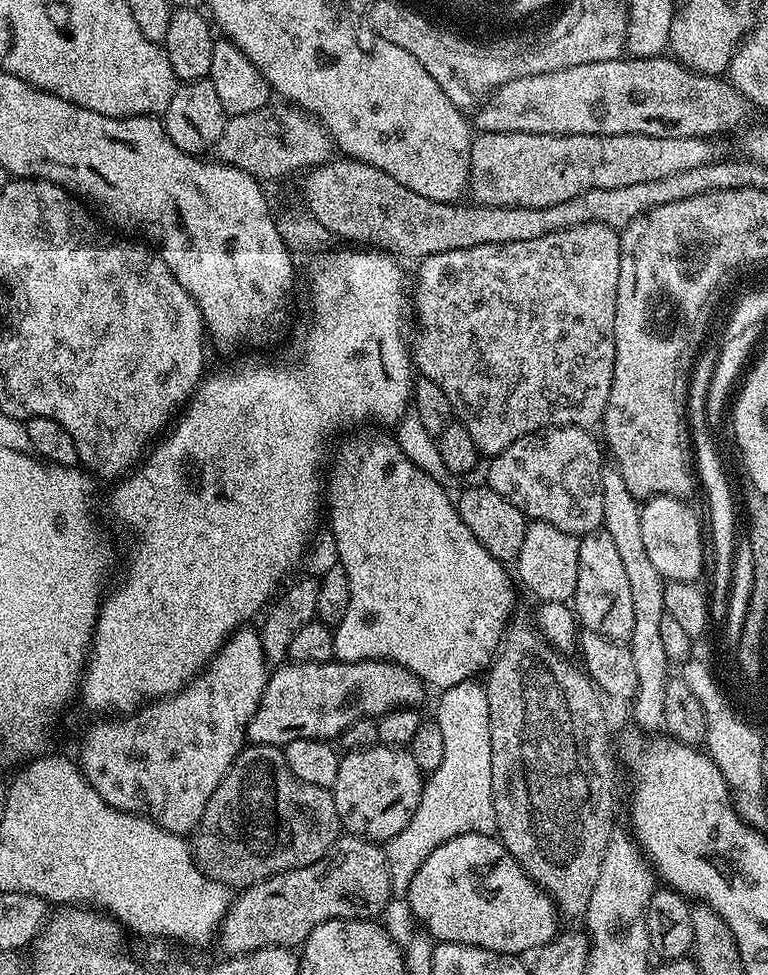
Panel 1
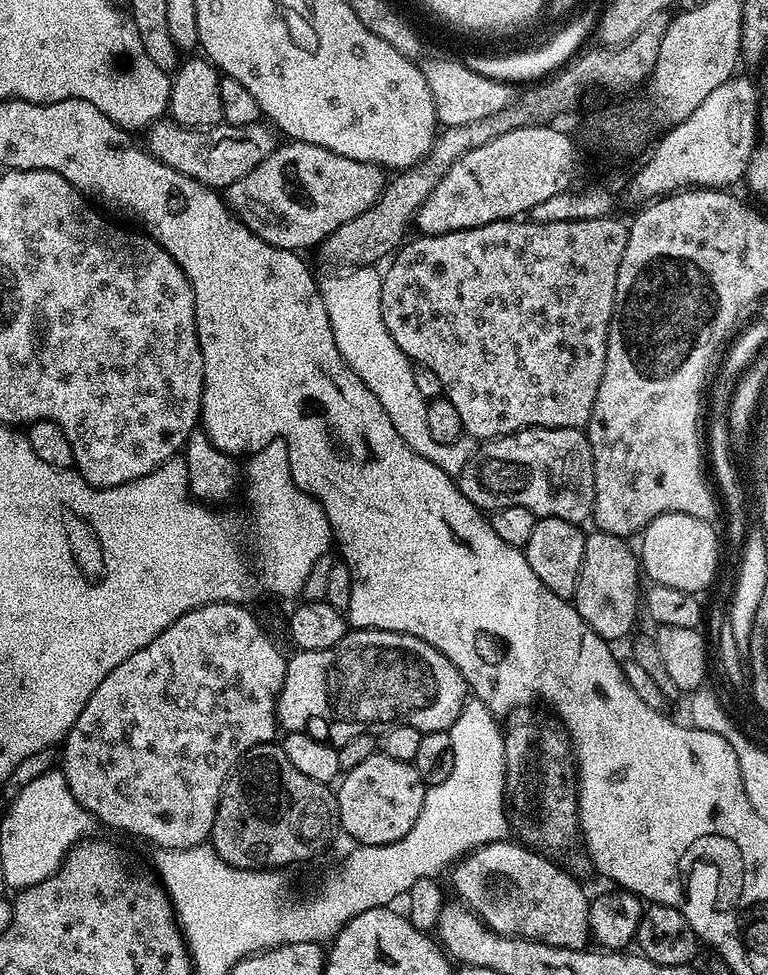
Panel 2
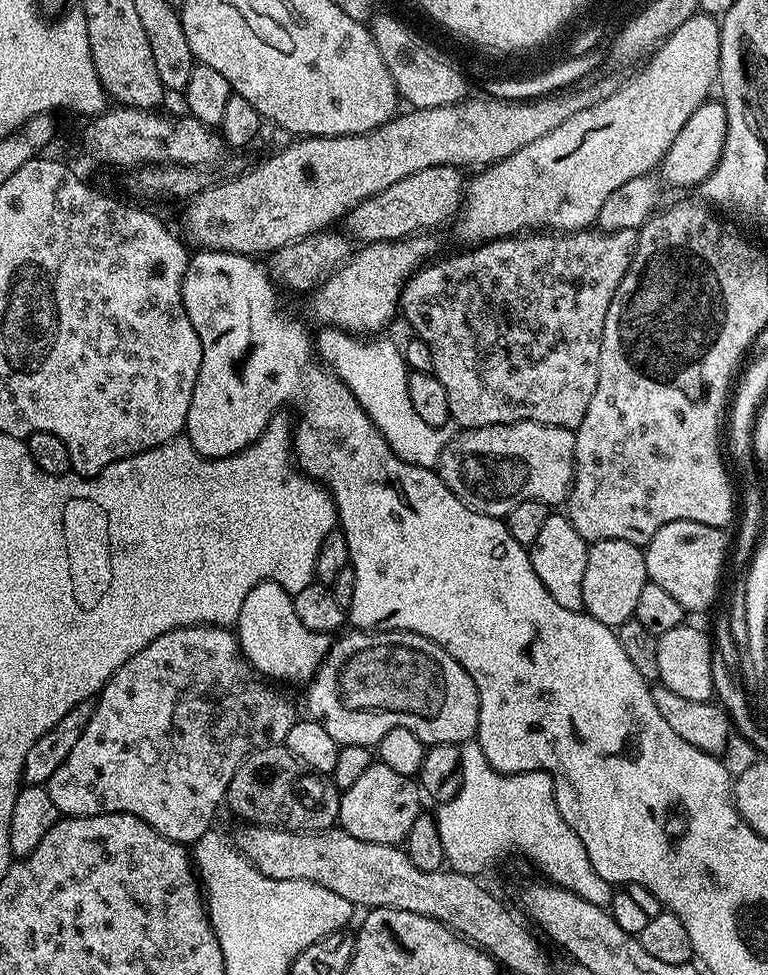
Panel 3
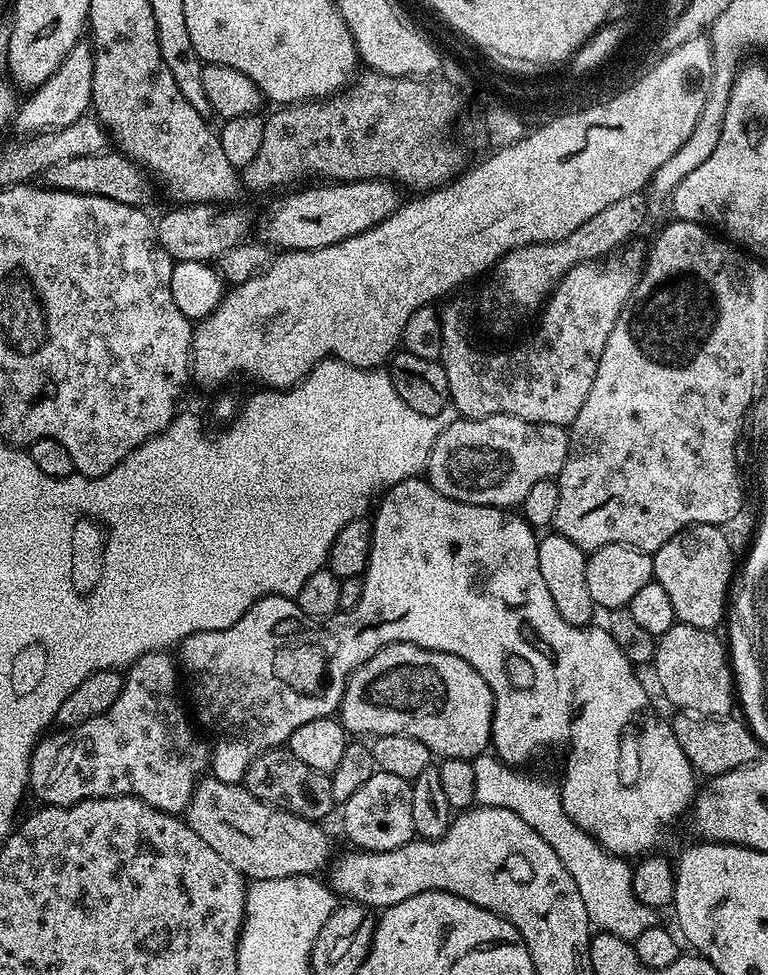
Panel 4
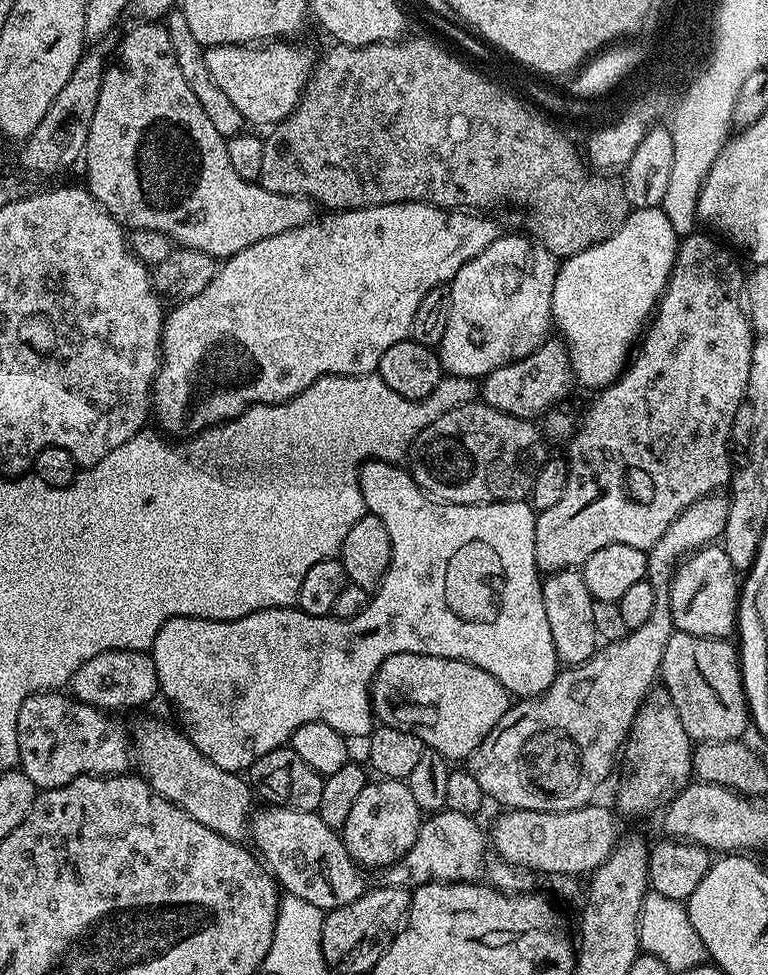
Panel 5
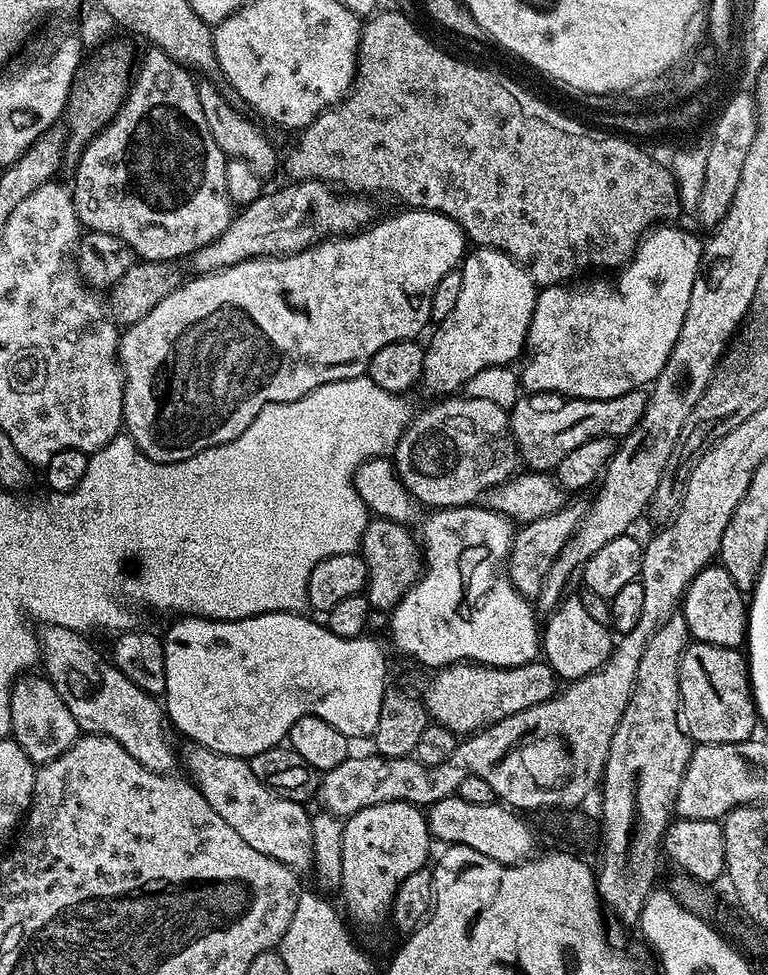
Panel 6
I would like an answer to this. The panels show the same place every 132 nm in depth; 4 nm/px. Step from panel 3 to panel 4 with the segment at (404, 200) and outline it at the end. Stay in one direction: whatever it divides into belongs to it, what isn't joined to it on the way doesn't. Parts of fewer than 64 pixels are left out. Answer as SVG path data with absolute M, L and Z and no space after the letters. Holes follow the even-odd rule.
M349 180L347 182L320 182L317 188L304 188L301 192L292 192L272 204L264 212L260 220L259 239L276 250L318 250L322 246L334 246L334 242L342 242L352 238L354 234L362 234L378 222L382 222L389 214L396 211L402 203L397 185L390 180Z

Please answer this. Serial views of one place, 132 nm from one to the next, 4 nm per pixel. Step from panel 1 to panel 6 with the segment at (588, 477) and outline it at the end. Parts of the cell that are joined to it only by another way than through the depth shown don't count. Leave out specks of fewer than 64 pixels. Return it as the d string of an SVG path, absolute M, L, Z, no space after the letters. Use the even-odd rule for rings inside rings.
M463 394L441 400L444 401L426 409L421 416L419 413L404 429L394 453L396 472L413 501L420 503L421 500L422 503L429 504L429 509L472 506L483 497L486 490L517 475L522 464L520 453L516 451L516 440L508 425L508 412L505 408L494 406L494 402L485 402L483 398Z

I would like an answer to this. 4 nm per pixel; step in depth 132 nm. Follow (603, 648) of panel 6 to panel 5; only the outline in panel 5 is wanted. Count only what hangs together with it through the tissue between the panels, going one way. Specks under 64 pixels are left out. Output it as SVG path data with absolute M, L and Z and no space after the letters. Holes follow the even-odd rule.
M564 568L545 575L542 580L542 602L546 602L546 618L550 622L550 634L554 634L557 657L568 666L583 664L590 659L598 651L598 637L592 615L593 598L590 590L586 590L583 571Z

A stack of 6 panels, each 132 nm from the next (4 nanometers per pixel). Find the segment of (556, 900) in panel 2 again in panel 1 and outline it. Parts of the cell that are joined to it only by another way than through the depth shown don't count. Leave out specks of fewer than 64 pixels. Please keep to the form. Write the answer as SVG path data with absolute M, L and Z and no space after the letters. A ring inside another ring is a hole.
M467 832L450 838L450 842L442 842L442 846L438 846L434 854L430 854L426 862L422 862L422 866L418 866L418 874L414 874L410 882L406 899L409 910L424 927L421 929L426 930L427 935L436 942L469 944L495 952L525 954L524 952L531 953L543 948L558 935L558 909L555 900L528 877L524 867L513 860L499 839L492 834Z

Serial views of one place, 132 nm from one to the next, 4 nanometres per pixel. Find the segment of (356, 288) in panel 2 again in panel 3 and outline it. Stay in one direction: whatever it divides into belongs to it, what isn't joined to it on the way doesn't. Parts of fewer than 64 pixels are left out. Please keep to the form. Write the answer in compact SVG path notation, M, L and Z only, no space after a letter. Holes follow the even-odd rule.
M324 326L319 330L321 332L317 331L314 336L314 348L319 359L330 366L354 394L354 398L358 398L371 418L372 425L383 434L394 454L417 468L435 469L439 465L442 450L456 437L458 430L449 423L431 428L426 426L426 422L422 422L421 416L410 403L410 369L404 362L401 345L396 345L392 340L380 340L384 338L361 338L331 326Z

